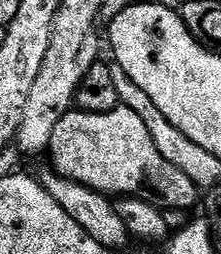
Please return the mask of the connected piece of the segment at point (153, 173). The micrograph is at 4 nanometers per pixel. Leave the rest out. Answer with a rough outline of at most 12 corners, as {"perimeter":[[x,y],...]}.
{"perimeter":[[121,105],[73,108],[46,157],[58,176],[107,197],[149,190],[200,201]]}

